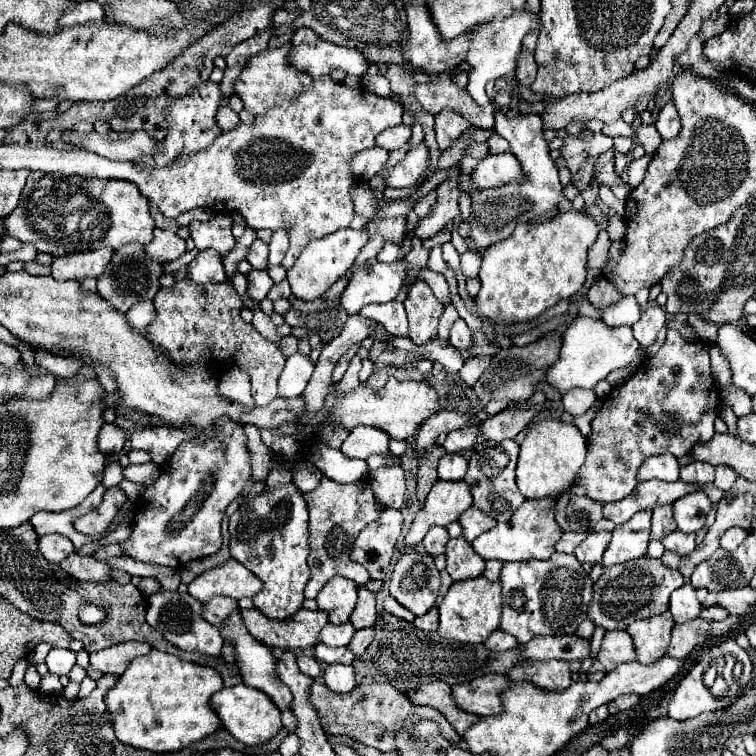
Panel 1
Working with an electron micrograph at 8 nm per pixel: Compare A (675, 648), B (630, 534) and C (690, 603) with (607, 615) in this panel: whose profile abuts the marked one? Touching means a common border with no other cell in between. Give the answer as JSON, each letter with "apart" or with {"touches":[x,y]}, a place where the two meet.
{"A":"apart","B":{"touches":[625,561]},"C":{"touches":[672,594]}}

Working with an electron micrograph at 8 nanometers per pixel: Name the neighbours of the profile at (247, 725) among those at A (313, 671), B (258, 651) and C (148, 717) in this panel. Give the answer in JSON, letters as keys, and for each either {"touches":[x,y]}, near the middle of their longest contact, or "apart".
{"A":"apart","B":{"touches":[262,692]},"C":{"touches":[212,708]}}

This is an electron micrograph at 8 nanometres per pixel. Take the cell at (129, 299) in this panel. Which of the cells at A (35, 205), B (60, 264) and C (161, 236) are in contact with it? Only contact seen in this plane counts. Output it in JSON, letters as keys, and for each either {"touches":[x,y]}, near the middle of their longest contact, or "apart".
{"A":{"touches":[129,243]},"B":{"touches":[106,264]},"C":{"touches":[152,258]}}

